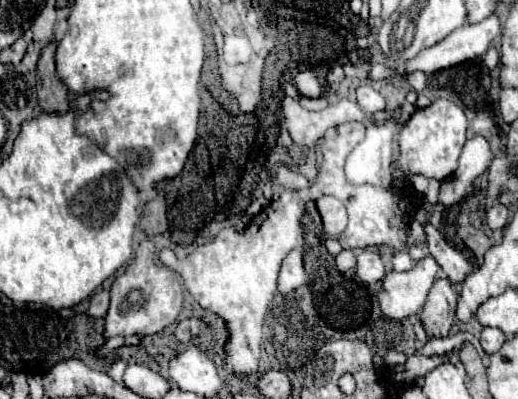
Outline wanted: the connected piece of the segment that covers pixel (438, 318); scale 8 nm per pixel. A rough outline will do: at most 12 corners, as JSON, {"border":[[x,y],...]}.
{"border":[[438,279],[420,319],[428,337],[446,337],[458,291]]}

